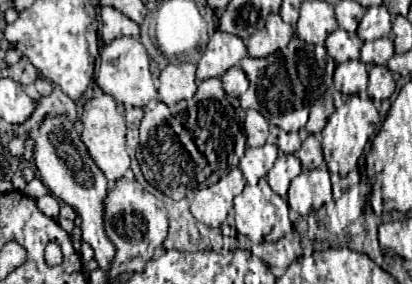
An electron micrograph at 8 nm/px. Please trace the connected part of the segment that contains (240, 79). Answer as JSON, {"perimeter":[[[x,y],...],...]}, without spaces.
{"perimeter":[[[230,68],[224,76],[222,76],[222,82],[224,82],[224,90],[230,94],[230,96],[242,96],[246,90],[248,90],[248,86],[250,86],[250,82],[248,82],[248,78],[246,78],[246,74],[242,72],[242,68]]]}

